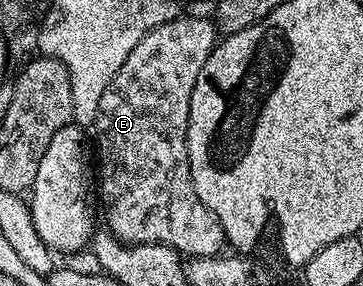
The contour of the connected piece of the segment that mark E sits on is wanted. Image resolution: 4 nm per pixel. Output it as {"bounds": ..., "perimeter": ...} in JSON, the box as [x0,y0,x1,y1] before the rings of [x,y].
{"bounds":[92,16,228,258],"perimeter":[[[180,16],[152,28],[152,32],[128,52],[128,60],[120,64],[120,72],[116,72],[108,88],[104,88],[92,127],[92,134],[98,137],[96,154],[102,157],[102,175],[96,178],[96,194],[102,197],[100,210],[106,213],[105,229],[119,242],[131,246],[159,242],[190,258],[217,258],[228,246],[220,220],[216,220],[216,216],[204,208],[204,200],[196,196],[188,164],[188,108],[192,104],[192,88],[196,76],[200,76],[200,68],[204,68],[204,60],[208,60],[220,41],[217,25],[206,18]]]}

